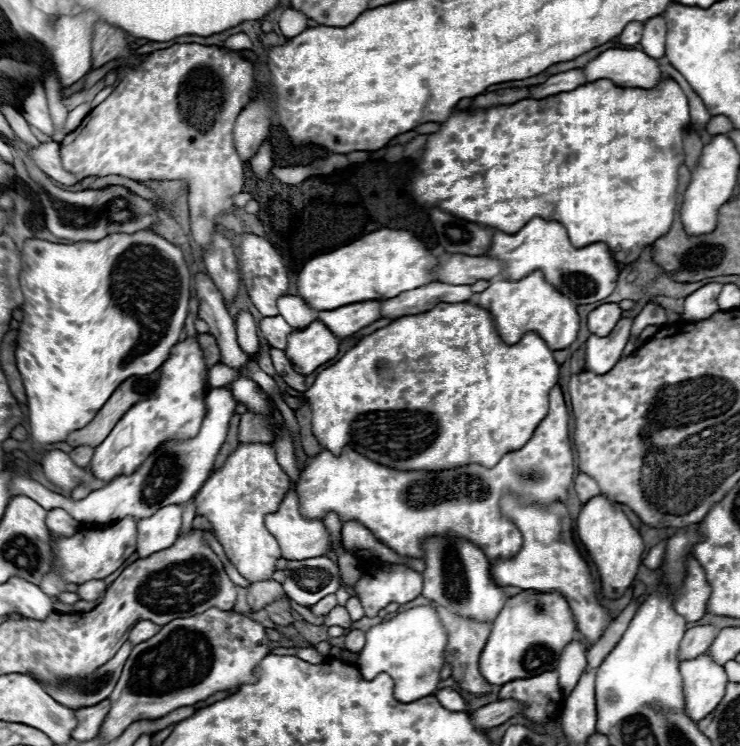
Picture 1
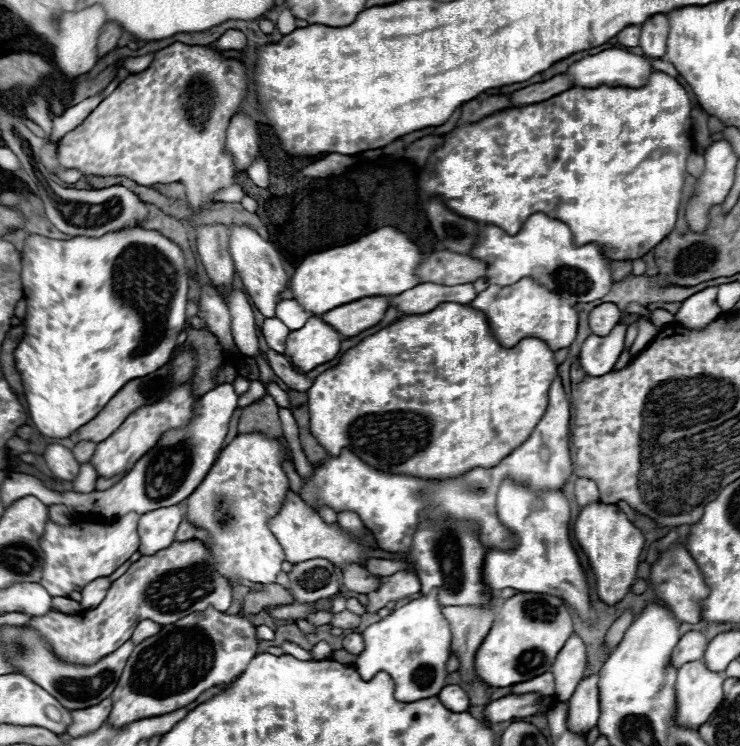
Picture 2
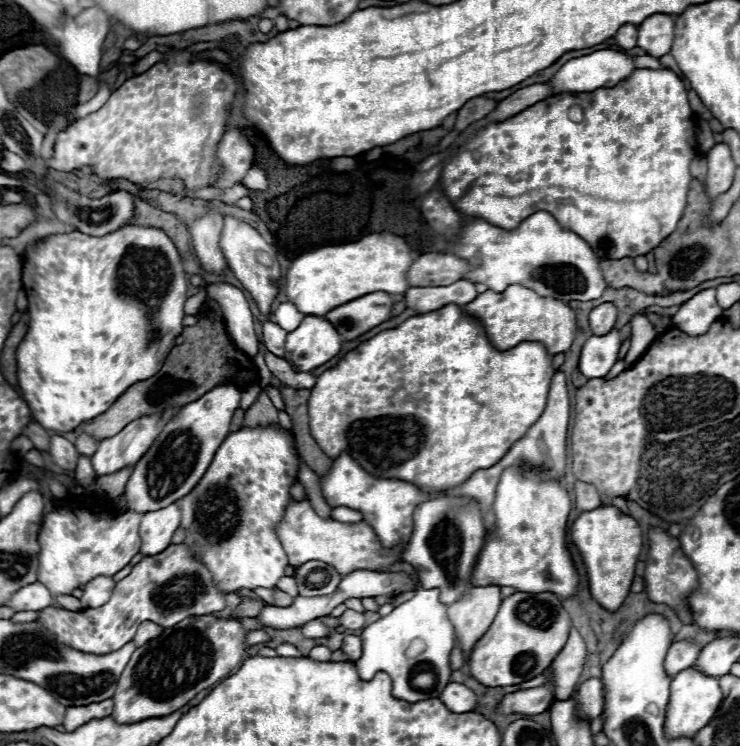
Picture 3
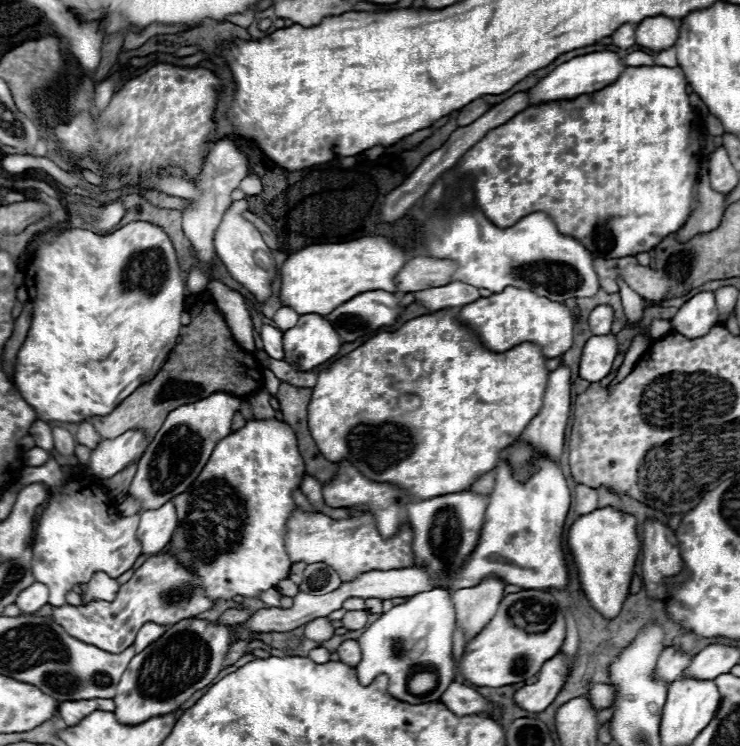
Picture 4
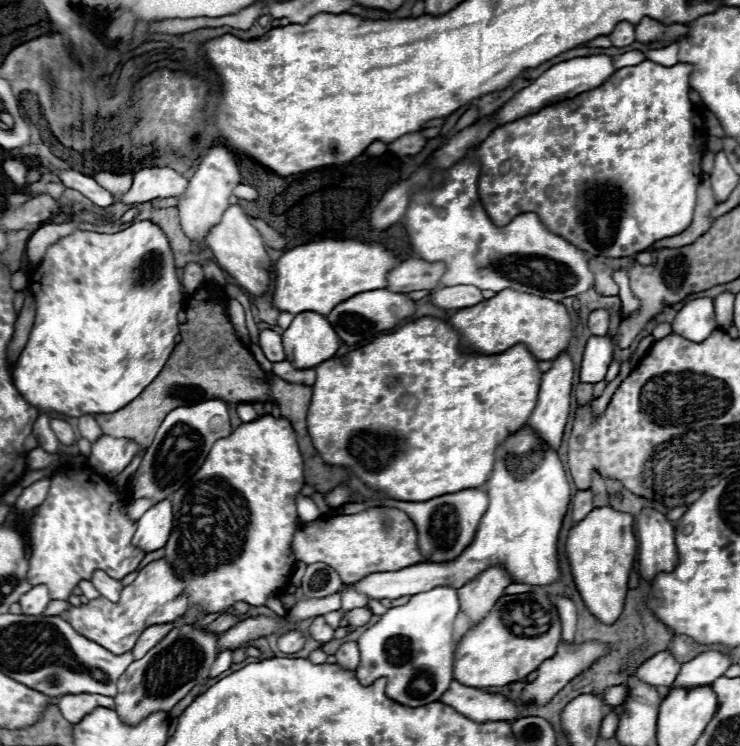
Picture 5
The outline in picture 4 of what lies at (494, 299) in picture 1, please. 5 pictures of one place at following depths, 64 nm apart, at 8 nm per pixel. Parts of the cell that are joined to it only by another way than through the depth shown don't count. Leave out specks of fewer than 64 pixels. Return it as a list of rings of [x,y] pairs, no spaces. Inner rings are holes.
[[[508,286],[500,294],[490,294],[478,298],[472,304],[466,304],[458,312],[458,320],[470,326],[482,344],[492,352],[506,352],[522,342],[532,342],[542,348],[546,358],[562,356],[572,346],[574,336],[574,318],[572,312],[562,302],[552,302],[530,290]]]

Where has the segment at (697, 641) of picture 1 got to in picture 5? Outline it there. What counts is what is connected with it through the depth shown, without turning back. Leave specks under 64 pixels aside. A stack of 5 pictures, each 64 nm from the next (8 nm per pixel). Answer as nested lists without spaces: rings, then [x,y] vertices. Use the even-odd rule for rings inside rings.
[[[668,650],[654,654],[640,670],[638,670],[638,678],[646,680],[648,684],[654,686],[672,686],[672,682],[676,680],[678,672],[680,672],[682,662],[676,660]]]

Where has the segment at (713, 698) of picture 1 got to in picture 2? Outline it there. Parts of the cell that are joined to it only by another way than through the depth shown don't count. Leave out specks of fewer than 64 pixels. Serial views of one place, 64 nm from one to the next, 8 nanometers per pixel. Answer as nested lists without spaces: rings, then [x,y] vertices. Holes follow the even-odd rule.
[[[702,660],[682,664],[678,668],[676,700],[678,700],[678,724],[698,728],[724,700],[722,682],[724,674],[712,672]]]

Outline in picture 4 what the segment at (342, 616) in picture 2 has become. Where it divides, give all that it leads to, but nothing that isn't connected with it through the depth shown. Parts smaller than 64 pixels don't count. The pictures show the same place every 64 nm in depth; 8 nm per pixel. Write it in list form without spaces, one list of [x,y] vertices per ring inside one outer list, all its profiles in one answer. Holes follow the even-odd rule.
[[[350,610],[342,618],[342,626],[348,630],[358,630],[358,628],[366,626],[366,618],[368,618],[366,610]]]

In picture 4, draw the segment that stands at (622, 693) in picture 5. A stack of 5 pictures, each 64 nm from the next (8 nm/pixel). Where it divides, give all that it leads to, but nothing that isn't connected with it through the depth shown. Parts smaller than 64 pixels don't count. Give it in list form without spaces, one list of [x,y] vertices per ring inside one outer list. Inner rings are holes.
[[[588,684],[588,694],[586,698],[590,700],[594,710],[604,710],[614,702],[614,688],[610,684]]]

